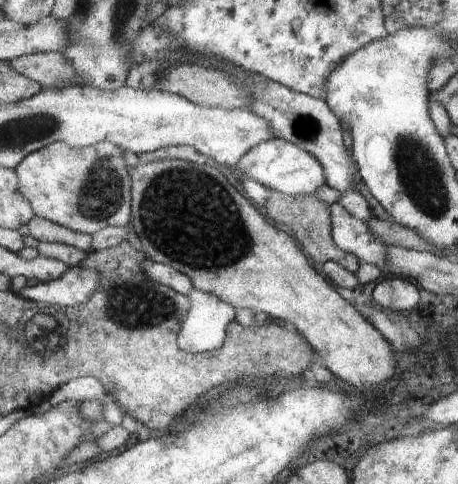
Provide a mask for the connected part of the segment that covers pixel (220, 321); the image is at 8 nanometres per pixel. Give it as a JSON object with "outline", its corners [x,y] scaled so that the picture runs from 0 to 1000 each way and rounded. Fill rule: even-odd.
{"outline":[[[424,597],[410,612],[419,632],[386,713],[417,731],[476,723],[489,713],[496,676],[520,643],[461,603]]]}

